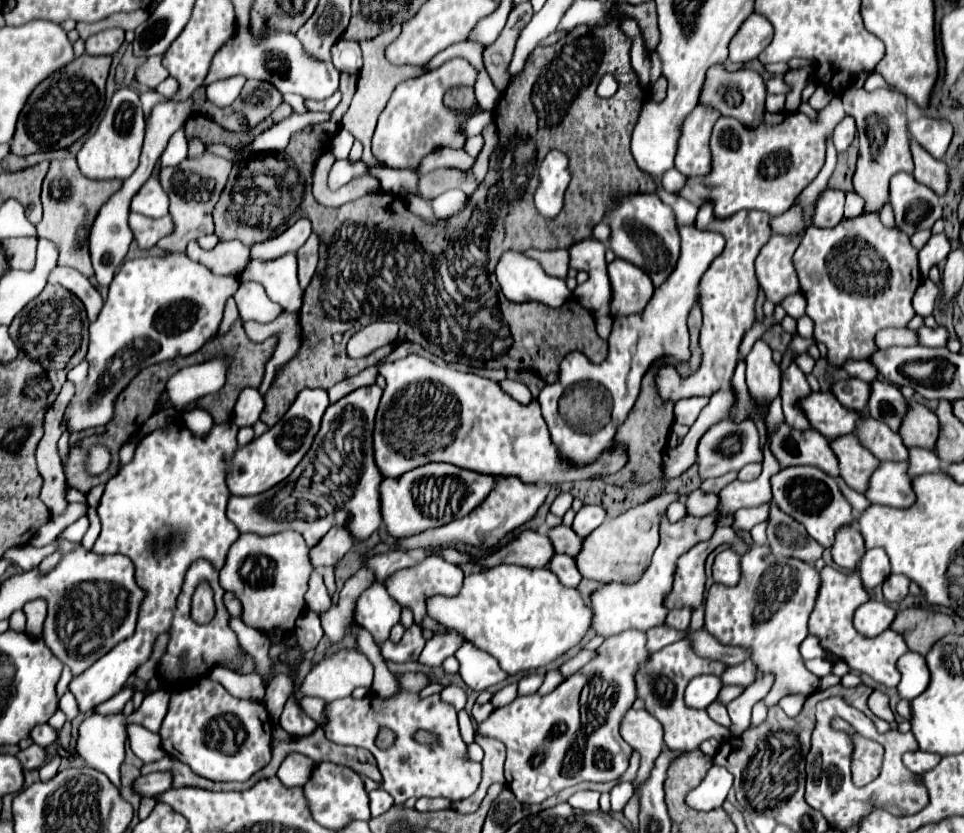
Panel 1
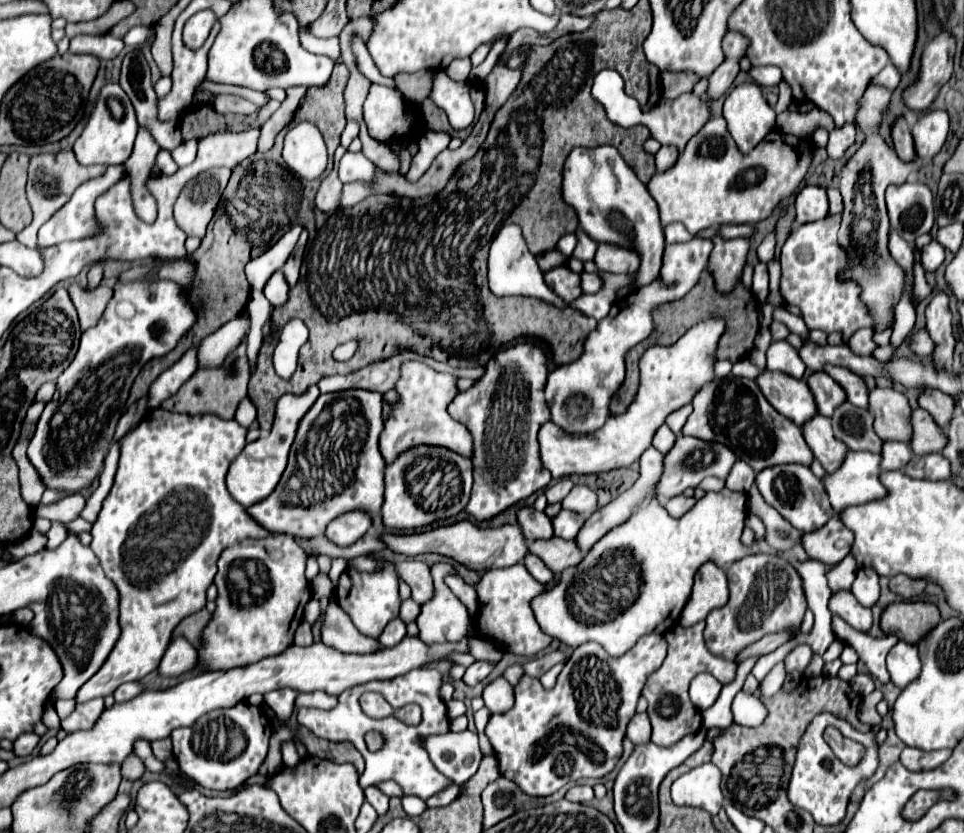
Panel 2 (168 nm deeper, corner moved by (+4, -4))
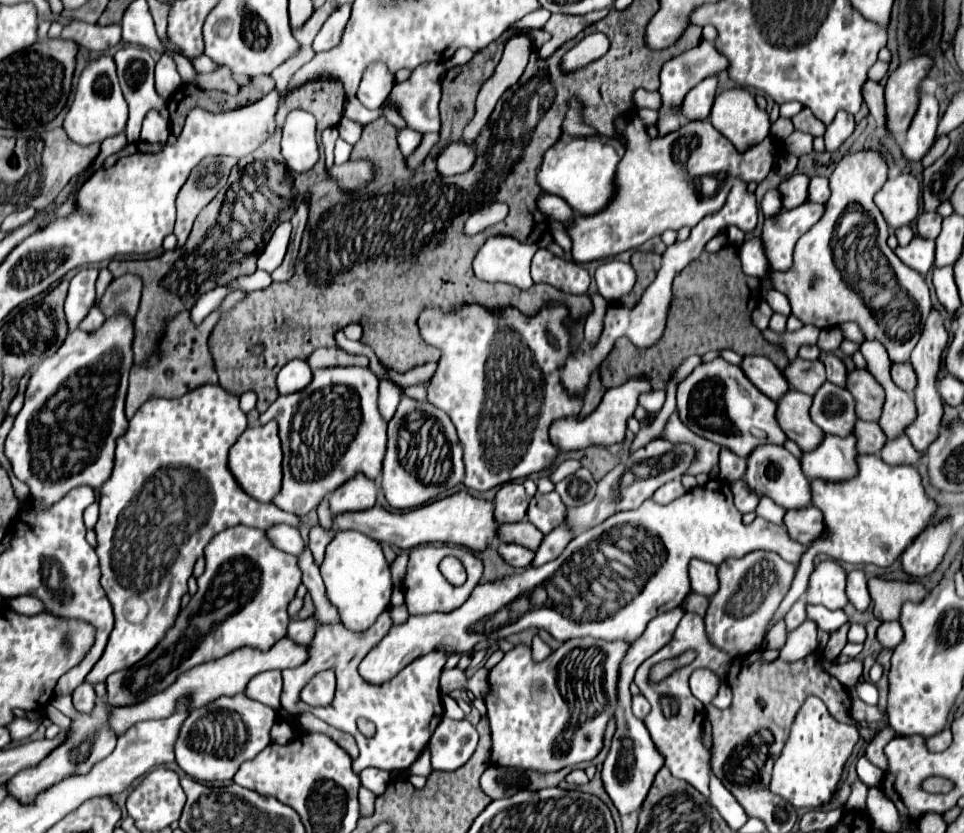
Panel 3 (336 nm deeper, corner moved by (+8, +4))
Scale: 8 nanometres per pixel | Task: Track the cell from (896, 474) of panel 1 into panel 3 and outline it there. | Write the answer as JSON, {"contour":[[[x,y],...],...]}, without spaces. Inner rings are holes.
{"contour":[[[826,435],[822,445],[800,459],[802,471],[808,479],[822,479],[826,483],[842,483],[858,473],[856,439]]]}

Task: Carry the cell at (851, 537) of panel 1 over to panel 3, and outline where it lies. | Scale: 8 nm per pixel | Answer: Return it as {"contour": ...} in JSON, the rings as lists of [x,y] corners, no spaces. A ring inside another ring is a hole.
{"contour":[[[814,505],[800,509],[800,511],[786,511],[784,525],[794,541],[810,545],[810,543],[814,543],[812,539],[822,537],[822,531],[824,531],[822,511],[818,511],[818,507],[814,507]]]}

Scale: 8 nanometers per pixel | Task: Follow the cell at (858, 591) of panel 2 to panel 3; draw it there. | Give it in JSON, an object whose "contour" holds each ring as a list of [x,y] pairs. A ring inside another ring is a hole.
{"contour":[[[850,571],[848,573],[848,585],[846,585],[846,595],[848,601],[858,609],[866,611],[870,605],[870,595],[868,595],[868,577],[864,571]]]}

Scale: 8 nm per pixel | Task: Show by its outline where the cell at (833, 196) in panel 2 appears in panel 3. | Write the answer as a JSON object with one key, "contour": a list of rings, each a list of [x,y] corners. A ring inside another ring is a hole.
{"contour":[[[812,177],[808,193],[810,193],[810,201],[814,201],[814,203],[826,203],[826,199],[830,199],[828,179],[824,179],[824,177]]]}

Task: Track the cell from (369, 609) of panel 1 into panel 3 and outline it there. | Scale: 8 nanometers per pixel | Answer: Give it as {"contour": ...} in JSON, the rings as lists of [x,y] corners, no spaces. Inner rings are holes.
{"contour":[[[338,531],[326,547],[326,557],[320,567],[326,595],[338,607],[342,625],[352,631],[366,631],[376,623],[378,615],[390,607],[392,573],[384,559],[382,545],[356,531]]]}

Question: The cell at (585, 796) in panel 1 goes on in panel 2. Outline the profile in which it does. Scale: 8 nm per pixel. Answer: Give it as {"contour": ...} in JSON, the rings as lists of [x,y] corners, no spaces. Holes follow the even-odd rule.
{"contour":[[[576,785],[576,787],[572,787],[572,789],[566,793],[566,797],[568,797],[570,801],[586,803],[586,801],[594,799],[594,791],[592,791],[590,785]]]}

